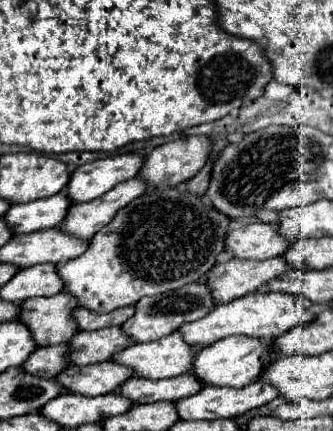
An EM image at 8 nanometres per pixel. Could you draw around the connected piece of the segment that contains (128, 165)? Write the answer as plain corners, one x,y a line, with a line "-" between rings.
119,154
79,166
67,186
67,196
73,204
99,198
113,186
135,178
145,162
143,154

